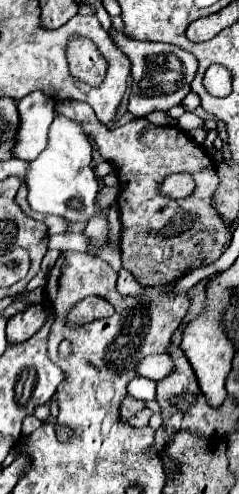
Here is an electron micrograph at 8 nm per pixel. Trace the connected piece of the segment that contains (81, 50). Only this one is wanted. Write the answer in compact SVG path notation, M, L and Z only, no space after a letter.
M72 36L68 44L68 64L70 74L90 86L98 86L104 80L106 62L102 54L96 50L96 44L84 36Z

